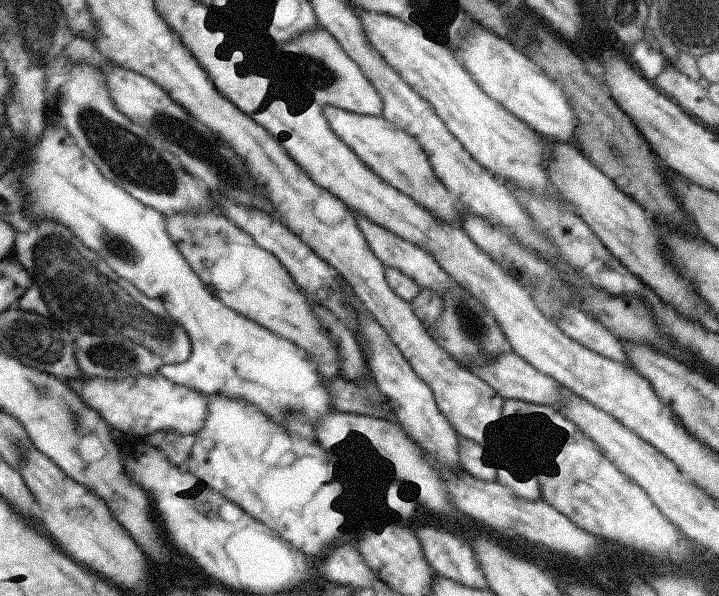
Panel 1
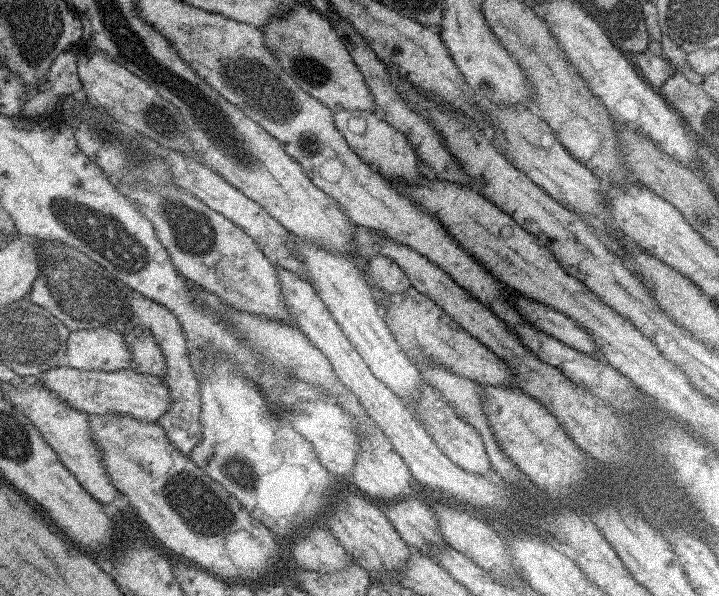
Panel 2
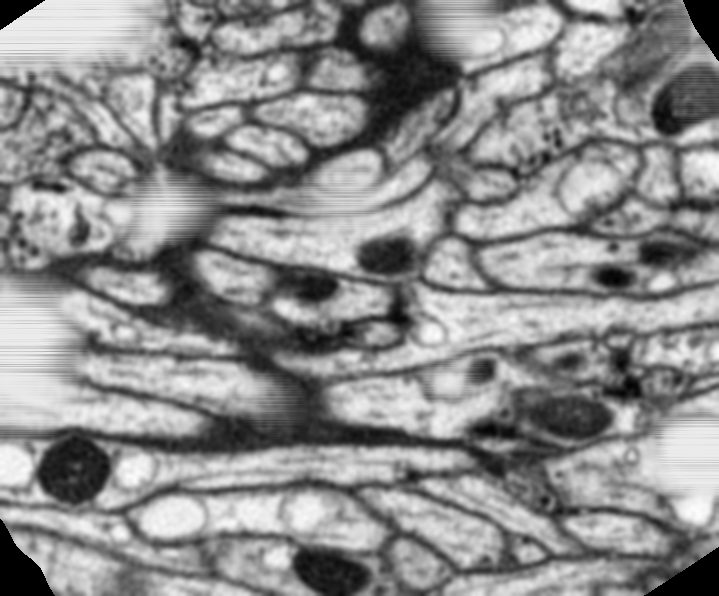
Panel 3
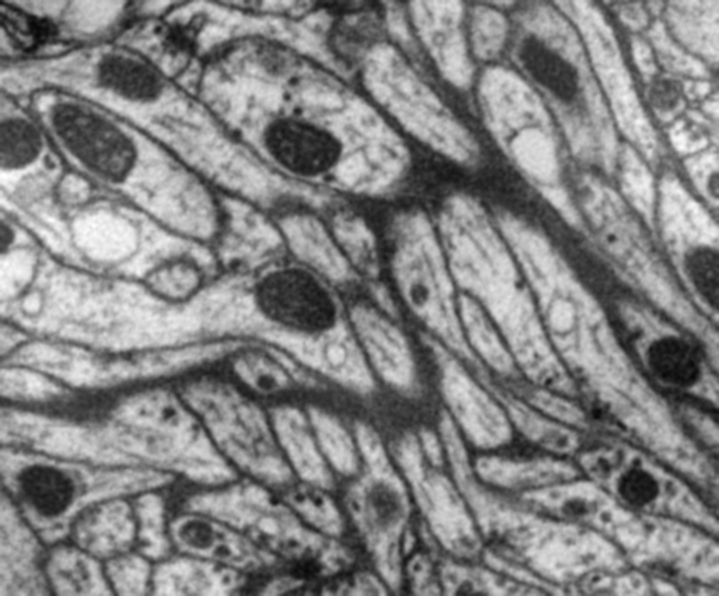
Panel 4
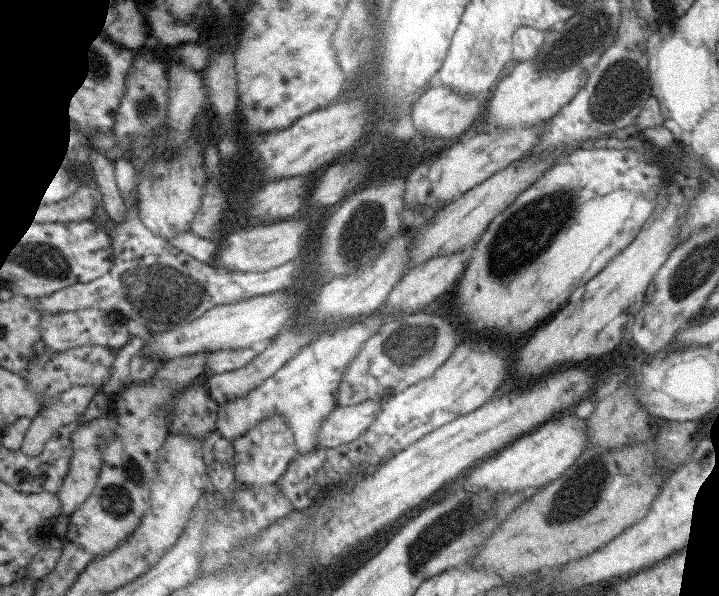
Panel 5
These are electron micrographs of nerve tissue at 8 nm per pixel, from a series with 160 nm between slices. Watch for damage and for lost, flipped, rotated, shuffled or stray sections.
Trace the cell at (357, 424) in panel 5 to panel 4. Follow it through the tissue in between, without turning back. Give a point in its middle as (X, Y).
(482, 336)

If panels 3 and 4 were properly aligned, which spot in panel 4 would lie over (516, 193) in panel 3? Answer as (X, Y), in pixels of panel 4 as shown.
(166, 277)

